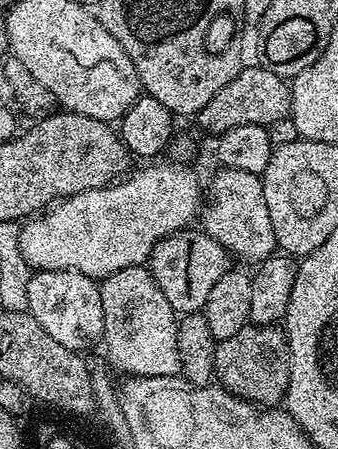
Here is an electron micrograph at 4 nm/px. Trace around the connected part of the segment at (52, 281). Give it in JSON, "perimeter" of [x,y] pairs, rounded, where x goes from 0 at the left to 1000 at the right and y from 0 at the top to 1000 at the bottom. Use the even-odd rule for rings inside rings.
{"perimeter":[[[136,599],[101,606],[80,630],[80,693],[163,764],[201,777],[254,782],[311,748],[299,637],[278,619],[243,608]]]}

